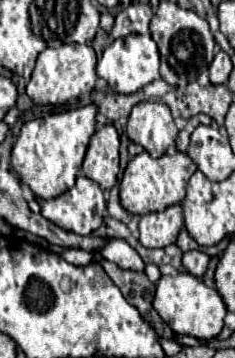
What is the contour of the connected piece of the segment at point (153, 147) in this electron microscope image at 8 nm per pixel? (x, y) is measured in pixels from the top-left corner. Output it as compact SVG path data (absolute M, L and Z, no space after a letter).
M159 101L137 103L127 121L127 137L151 157L165 155L167 147L177 139L177 127L169 107Z

